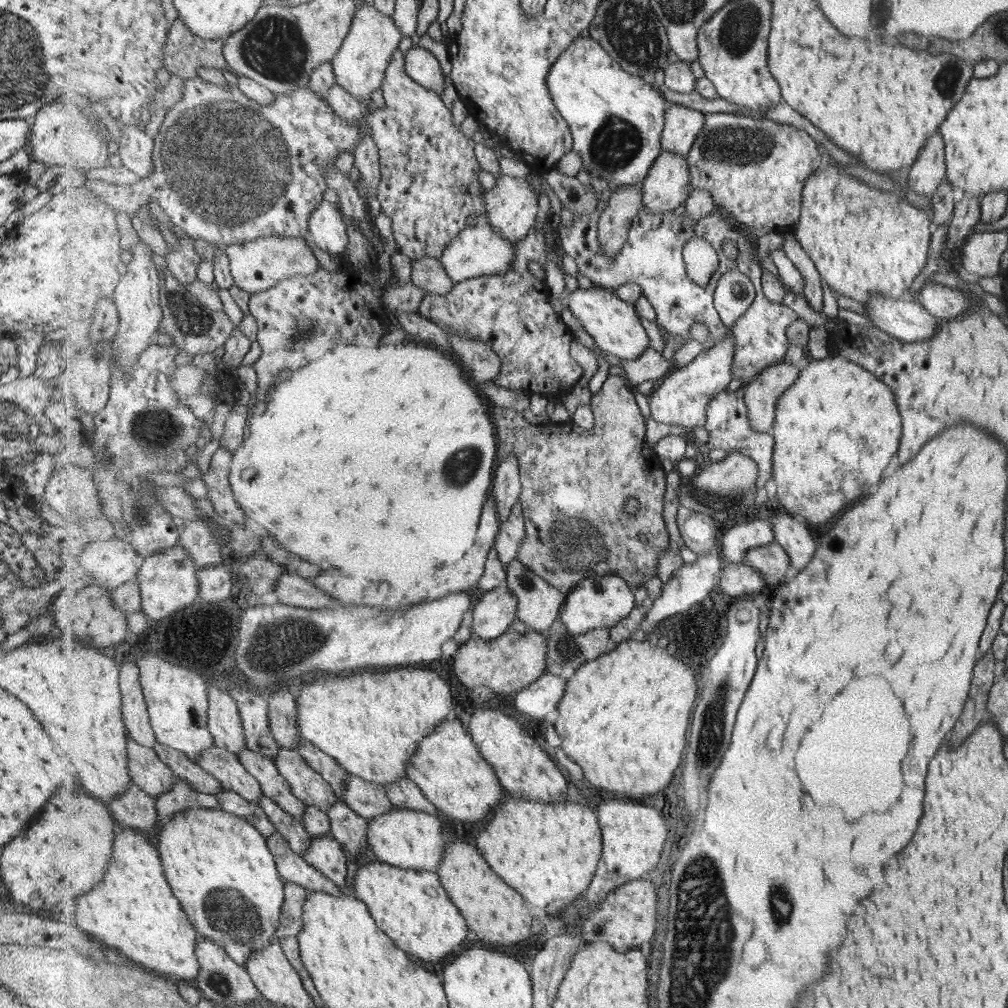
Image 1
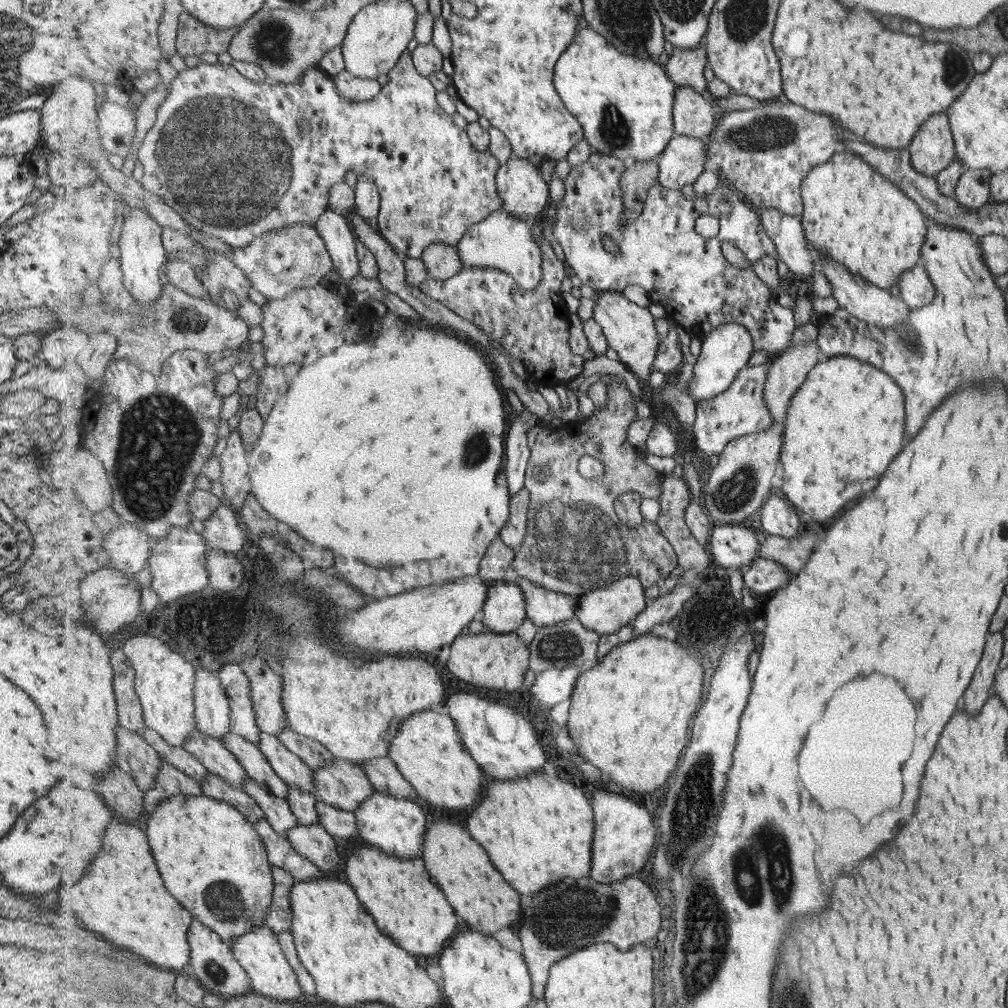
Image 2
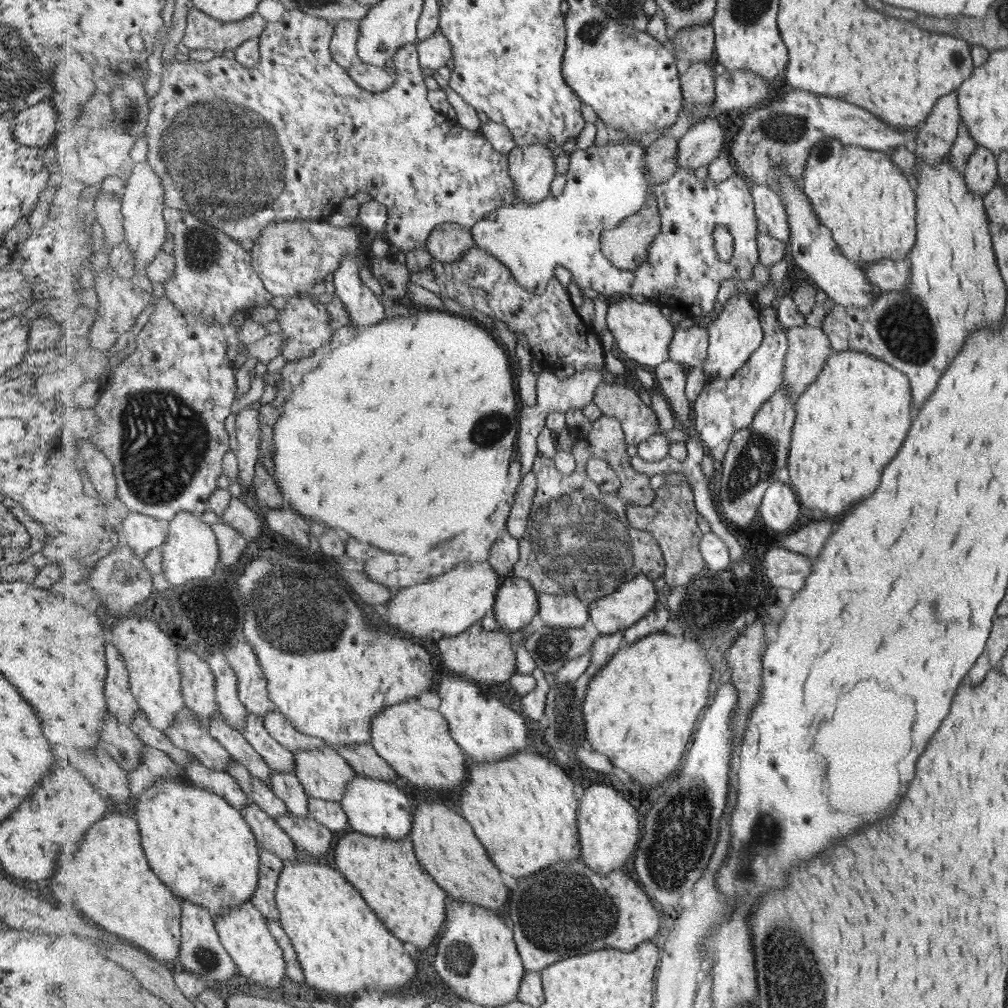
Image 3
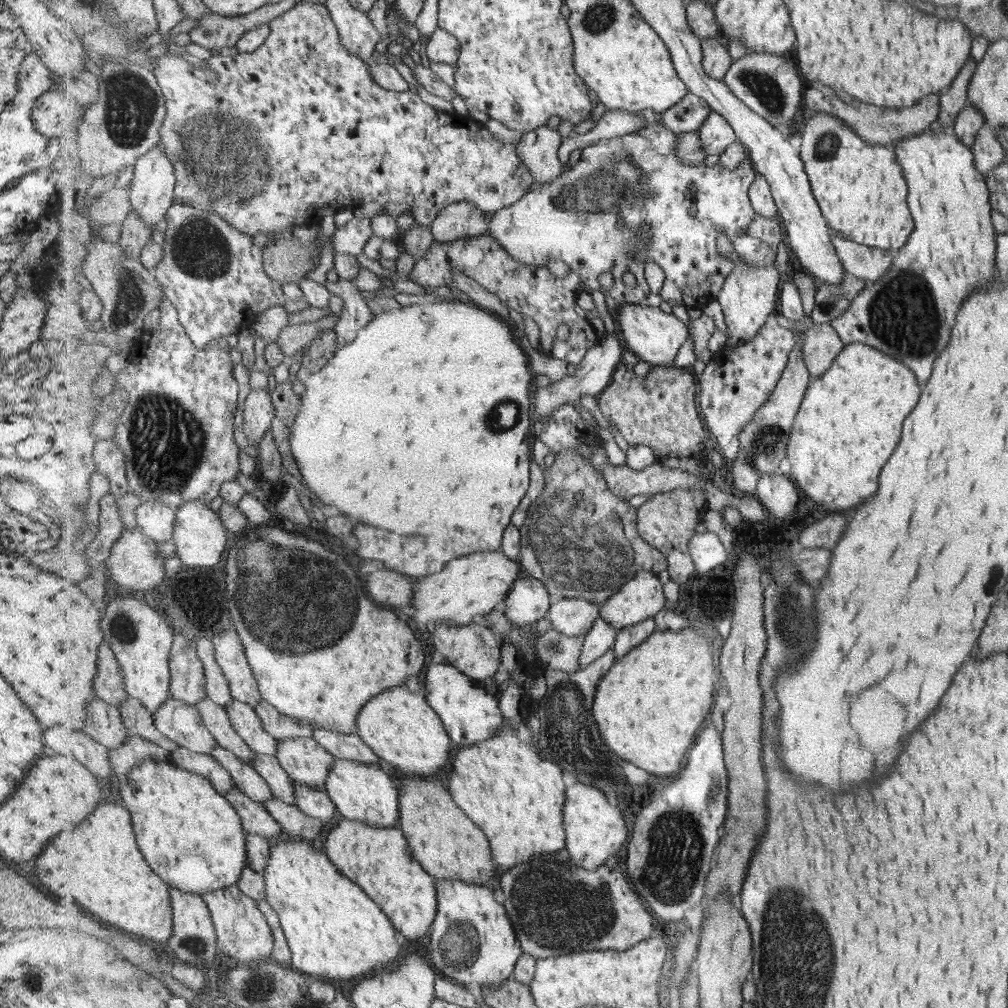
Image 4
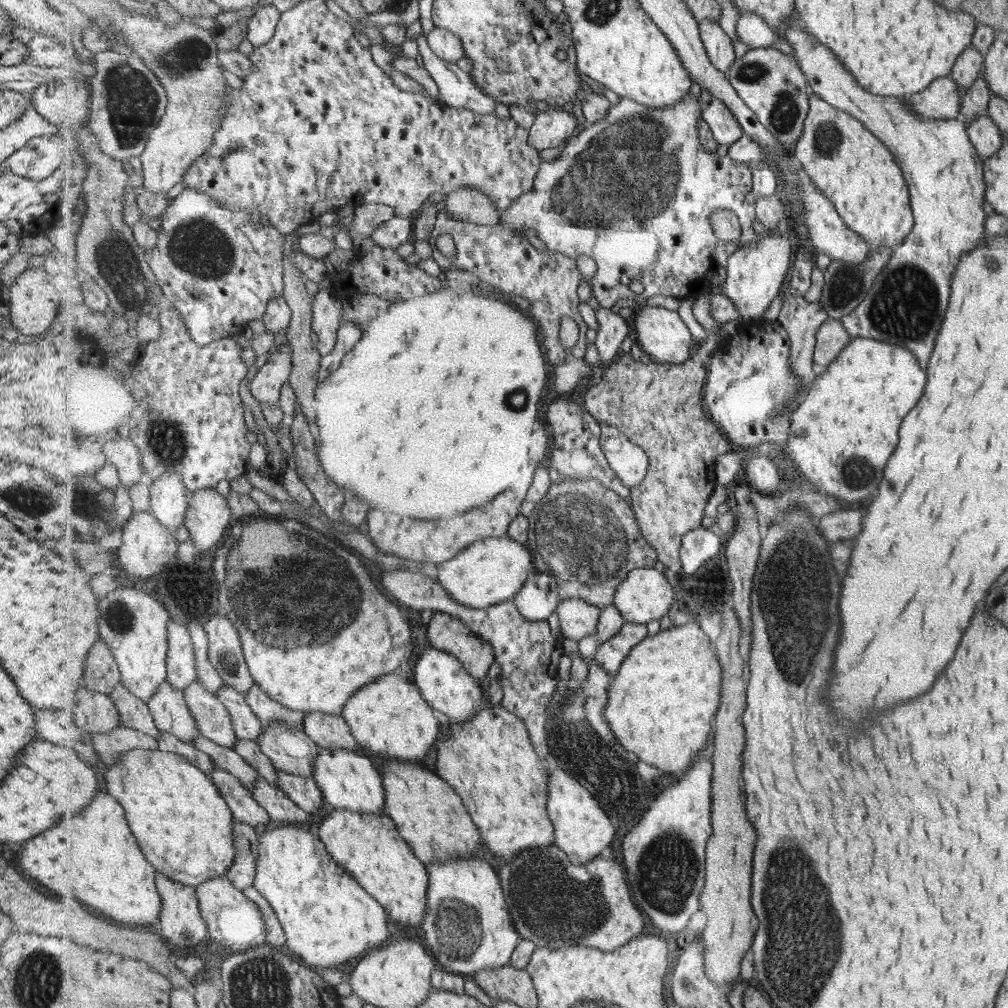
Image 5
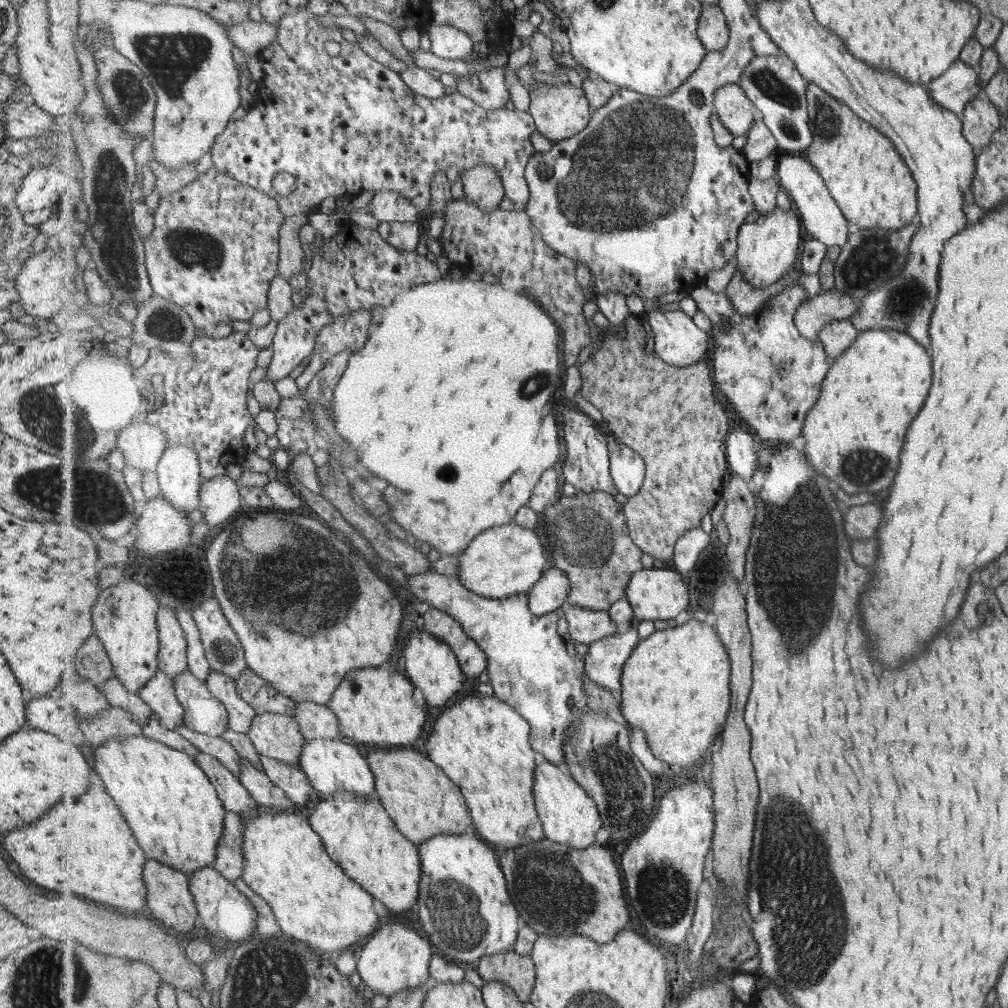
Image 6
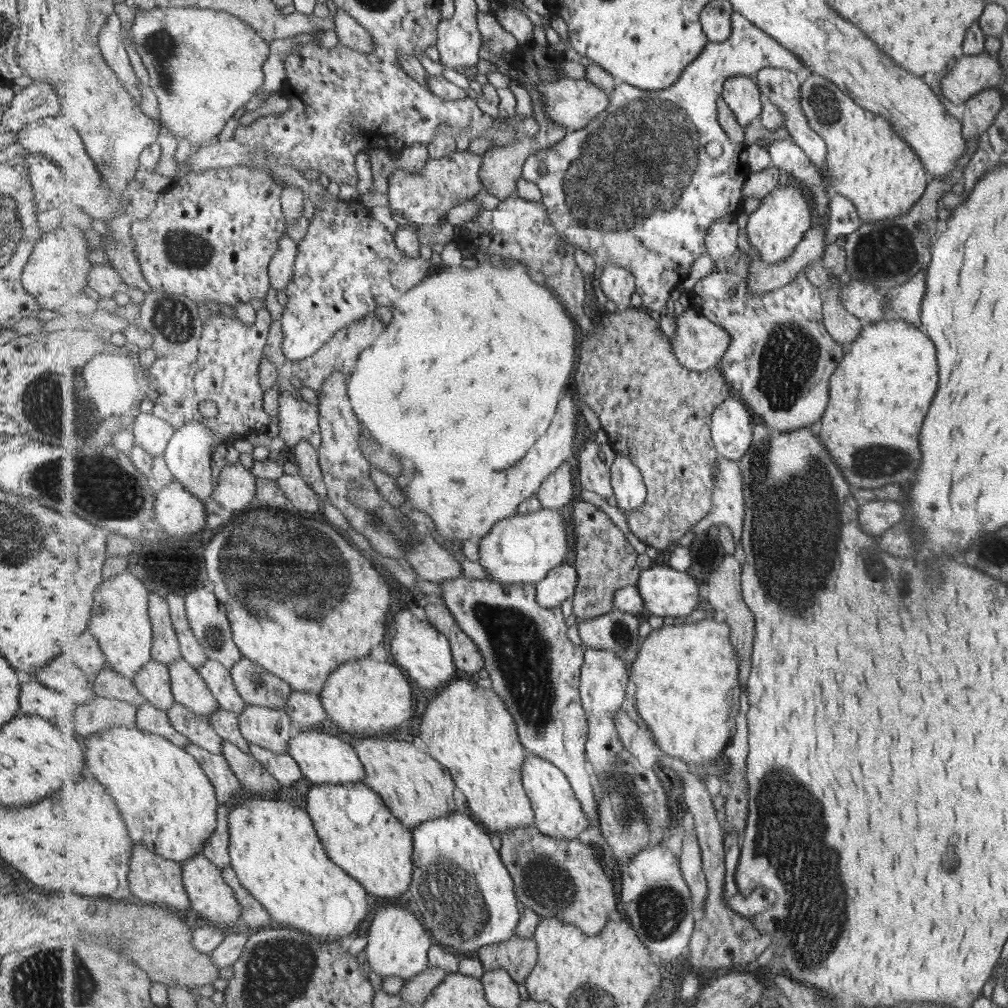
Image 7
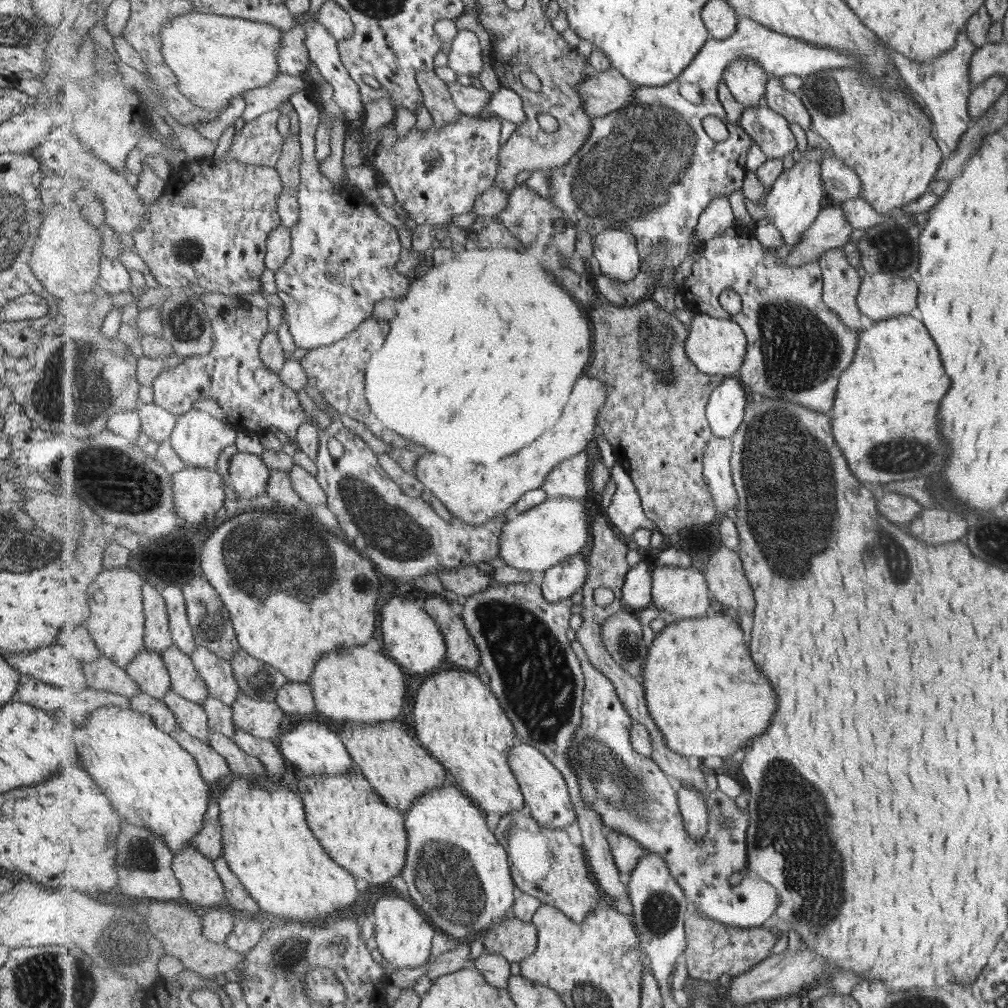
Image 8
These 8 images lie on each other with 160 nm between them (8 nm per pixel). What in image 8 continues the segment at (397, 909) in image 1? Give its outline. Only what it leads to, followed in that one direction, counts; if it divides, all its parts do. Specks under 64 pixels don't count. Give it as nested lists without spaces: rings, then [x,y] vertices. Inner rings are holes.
[[[358,769],[340,775],[306,775],[298,781],[306,819],[325,850],[343,868],[367,883],[391,890],[391,880],[406,866],[409,837],[406,815],[389,806]]]

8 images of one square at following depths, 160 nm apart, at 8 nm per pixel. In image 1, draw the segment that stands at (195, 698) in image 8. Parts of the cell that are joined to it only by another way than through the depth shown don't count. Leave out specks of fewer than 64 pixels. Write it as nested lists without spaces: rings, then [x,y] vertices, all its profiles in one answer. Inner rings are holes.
[[[249,748],[238,754],[240,761],[255,778],[258,778],[262,791],[271,797],[283,810],[293,816],[304,818],[307,804],[294,795],[288,780],[280,773],[273,758]]]

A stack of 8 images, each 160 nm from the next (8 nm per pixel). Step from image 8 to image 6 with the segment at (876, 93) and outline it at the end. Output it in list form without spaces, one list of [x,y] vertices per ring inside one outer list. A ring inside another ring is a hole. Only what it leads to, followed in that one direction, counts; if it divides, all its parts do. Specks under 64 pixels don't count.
[[[810,82],[806,93],[814,141],[805,158],[822,174],[851,225],[894,233],[915,220],[917,183],[895,143],[822,86]]]

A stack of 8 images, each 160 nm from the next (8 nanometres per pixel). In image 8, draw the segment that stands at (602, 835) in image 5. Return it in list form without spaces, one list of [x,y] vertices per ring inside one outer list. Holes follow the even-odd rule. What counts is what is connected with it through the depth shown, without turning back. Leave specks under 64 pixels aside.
[[[522,742],[515,744],[510,750],[509,757],[511,770],[514,770],[526,799],[526,810],[534,815],[535,820],[550,829],[563,829],[573,824],[577,814],[572,803],[570,786],[565,775],[551,762],[551,759],[548,759],[538,747]]]

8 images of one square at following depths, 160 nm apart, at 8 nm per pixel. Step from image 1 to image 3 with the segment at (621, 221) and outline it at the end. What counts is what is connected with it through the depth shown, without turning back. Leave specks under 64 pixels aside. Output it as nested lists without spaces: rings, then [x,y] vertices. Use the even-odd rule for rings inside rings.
[[[670,133],[663,134],[646,149],[645,162],[652,185],[666,181],[681,168],[678,163],[679,145],[680,137]],[[649,196],[637,214],[623,218],[617,228],[603,230],[601,252],[613,266],[634,271],[637,268],[636,258],[640,261],[647,259],[649,244],[655,241],[661,229],[662,216],[658,202]]]

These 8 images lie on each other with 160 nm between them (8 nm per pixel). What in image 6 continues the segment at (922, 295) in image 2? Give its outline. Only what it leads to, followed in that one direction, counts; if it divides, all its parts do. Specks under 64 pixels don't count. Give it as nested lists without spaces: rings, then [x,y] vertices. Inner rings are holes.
[[[784,155],[778,162],[778,178],[787,192],[793,207],[799,212],[804,228],[813,240],[823,242],[825,246],[843,248],[849,242],[849,233],[854,227],[834,199],[822,174],[809,162],[796,155]]]

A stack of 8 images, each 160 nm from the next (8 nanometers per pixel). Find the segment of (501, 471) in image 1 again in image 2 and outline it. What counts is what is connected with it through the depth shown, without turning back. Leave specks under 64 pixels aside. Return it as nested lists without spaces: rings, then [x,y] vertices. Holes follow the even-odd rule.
[[[529,414],[517,415],[511,434],[506,438],[506,457],[504,462],[507,482],[509,482],[509,494],[519,494],[526,488],[526,473],[531,459],[531,448],[529,448]]]

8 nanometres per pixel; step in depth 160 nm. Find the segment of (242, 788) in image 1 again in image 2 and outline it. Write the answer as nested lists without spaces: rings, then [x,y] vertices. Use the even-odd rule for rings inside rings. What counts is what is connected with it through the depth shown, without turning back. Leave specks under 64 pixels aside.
[[[197,728],[191,733],[191,738],[185,742],[184,747],[194,754],[209,772],[238,788],[244,788],[246,778],[249,777],[248,772],[222,741]]]

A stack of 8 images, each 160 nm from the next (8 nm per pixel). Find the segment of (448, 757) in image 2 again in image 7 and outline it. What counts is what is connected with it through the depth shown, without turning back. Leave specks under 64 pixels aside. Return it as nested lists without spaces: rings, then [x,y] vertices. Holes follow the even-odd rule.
[[[367,655],[344,662],[326,680],[319,694],[330,720],[344,736],[358,738],[387,737],[413,718],[413,690],[411,679],[389,662],[379,662]]]

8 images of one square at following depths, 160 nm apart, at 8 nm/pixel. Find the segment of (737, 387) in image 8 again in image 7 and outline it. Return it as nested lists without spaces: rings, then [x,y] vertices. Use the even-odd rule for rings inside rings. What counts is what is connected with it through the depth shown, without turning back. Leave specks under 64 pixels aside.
[[[731,391],[726,401],[721,403],[714,412],[712,437],[719,456],[738,463],[741,462],[741,458],[745,458],[745,454],[753,446],[753,418],[754,416],[747,404],[735,392]]]

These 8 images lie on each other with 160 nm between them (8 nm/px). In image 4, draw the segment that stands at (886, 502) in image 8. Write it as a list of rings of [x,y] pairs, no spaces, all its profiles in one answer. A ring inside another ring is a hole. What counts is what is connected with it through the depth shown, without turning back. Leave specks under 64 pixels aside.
[[[839,514],[839,516],[831,516],[822,521],[817,521],[800,533],[798,540],[807,549],[816,549],[825,546],[825,548],[835,548],[845,532],[847,526],[847,518]]]

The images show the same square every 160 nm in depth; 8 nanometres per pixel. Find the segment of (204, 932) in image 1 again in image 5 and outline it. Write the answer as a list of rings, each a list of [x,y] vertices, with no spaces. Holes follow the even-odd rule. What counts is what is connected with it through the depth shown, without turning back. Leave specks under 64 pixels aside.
[[[136,748],[118,756],[117,762],[105,768],[107,790],[126,809],[127,820],[147,860],[156,870],[174,881],[197,888],[214,878],[228,874],[235,860],[235,824],[233,811],[214,780],[197,768],[186,756],[161,749]]]

